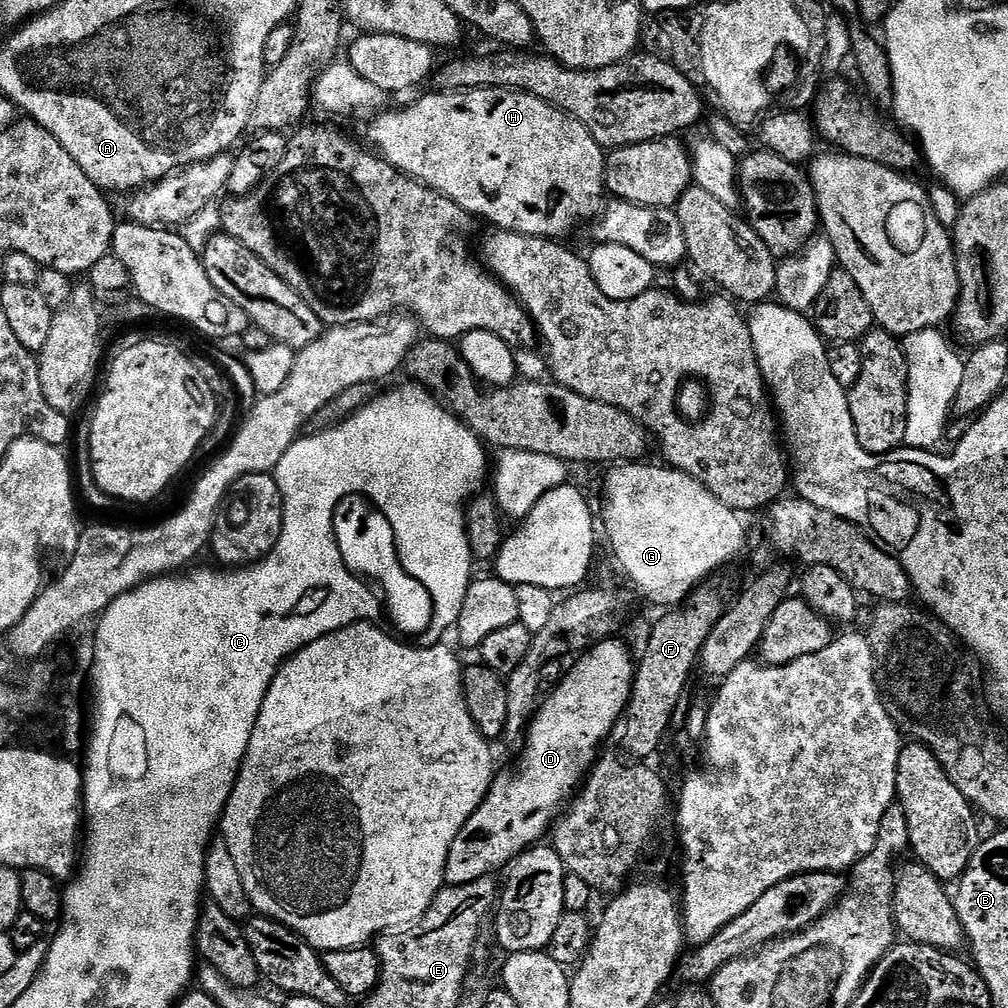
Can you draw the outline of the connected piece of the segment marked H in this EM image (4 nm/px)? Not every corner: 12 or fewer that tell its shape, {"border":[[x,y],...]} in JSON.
{"border":[[506,88],[388,110],[382,159],[551,241],[605,149]]}

